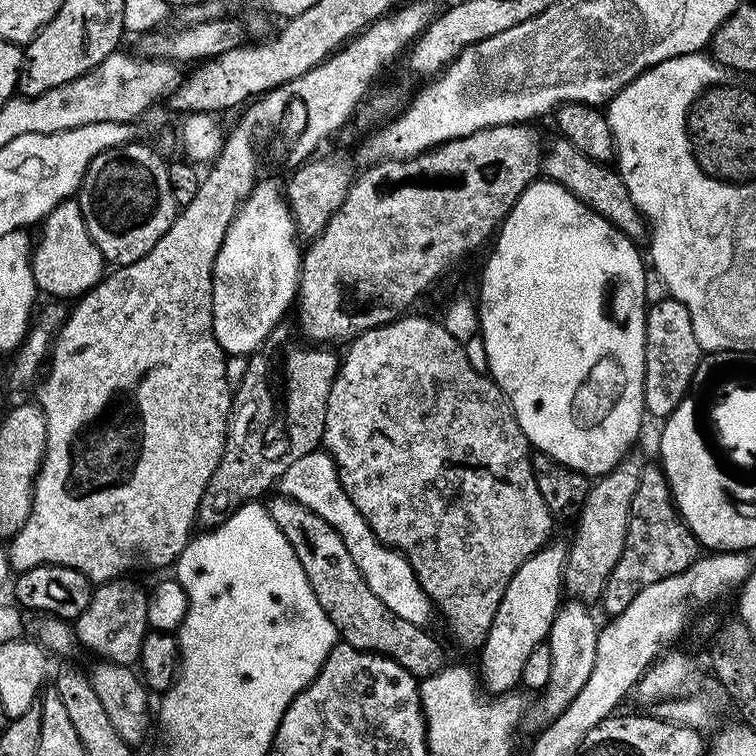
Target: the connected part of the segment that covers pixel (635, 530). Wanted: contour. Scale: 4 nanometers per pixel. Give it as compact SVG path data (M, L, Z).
M656 462L645 463L633 502L630 503L625 549L622 550L621 558L605 582L602 604L609 612L607 615L612 618L619 615L646 586L684 572L701 552L702 546L696 541L696 535L686 526L676 503L672 501L672 491L664 477L663 468Z

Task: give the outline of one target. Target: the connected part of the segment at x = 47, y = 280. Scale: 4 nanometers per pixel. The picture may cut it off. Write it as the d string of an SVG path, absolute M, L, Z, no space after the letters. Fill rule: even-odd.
M79 199L63 200L50 215L44 217L40 230L40 241L35 241L32 250L32 273L41 293L79 298L100 283L106 272L106 261L86 230Z

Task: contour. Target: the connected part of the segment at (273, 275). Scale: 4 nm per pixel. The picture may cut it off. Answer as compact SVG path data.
M261 179L253 186L252 192L244 197L240 207L236 209L234 218L222 238L222 244L214 258L212 266L212 329L214 330L214 338L220 343L220 348L225 354L232 355L233 352L234 355L244 358L256 352L265 343L263 340L271 334L272 327L283 318L284 311L287 308L289 311L293 307L300 286L300 261L302 259L302 248L301 245L296 245L296 240L298 241L296 222L292 219L292 211L288 208L288 202L281 185L279 188L272 180Z

